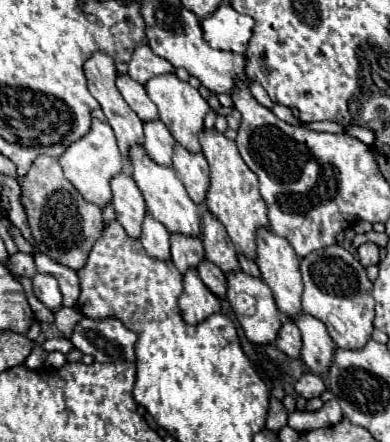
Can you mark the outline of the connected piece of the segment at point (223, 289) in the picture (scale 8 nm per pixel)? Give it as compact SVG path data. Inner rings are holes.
M201 261L201 263L197 265L197 273L199 273L201 281L207 285L207 289L209 289L215 297L225 299L225 293L227 293L227 277L225 277L225 273L223 273L219 267L215 267L215 265L209 263L209 261Z

